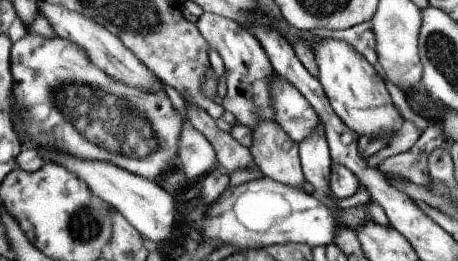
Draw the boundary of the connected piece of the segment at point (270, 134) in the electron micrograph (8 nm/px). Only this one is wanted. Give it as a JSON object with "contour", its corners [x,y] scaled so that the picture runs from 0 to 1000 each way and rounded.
{"contour":[[[579,456],[550,498],[546,575],[576,674],[662,728],[666,667],[653,594],[655,552],[596,456]]]}

